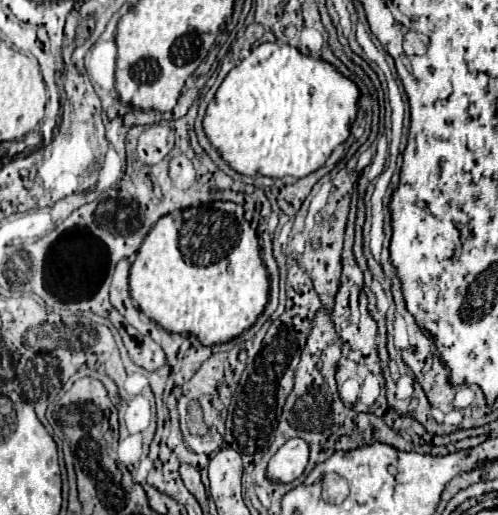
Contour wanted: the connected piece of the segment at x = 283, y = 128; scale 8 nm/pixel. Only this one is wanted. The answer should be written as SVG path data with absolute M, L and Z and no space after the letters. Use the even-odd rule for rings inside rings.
M259 44L251 50L251 54L241 60L229 74L227 78L223 80L223 84L219 86L215 98L209 102L209 108L207 108L207 114L205 114L205 120L203 120L203 128L205 128L205 134L207 138L211 140L211 144L219 150L221 158L239 174L245 174L245 176L255 176L255 174L261 174L261 176L271 176L271 178L283 178L283 176L293 176L293 178L303 178L311 172L315 172L317 168L321 168L325 164L325 160L331 156L331 152L343 144L347 138L349 138L349 130L351 130L351 122L355 120L357 116L357 108L359 108L359 88L349 80L345 78L337 68L333 68L329 62L321 60L321 58L315 58L315 56L305 56L301 54L297 48L289 46L289 44Z

